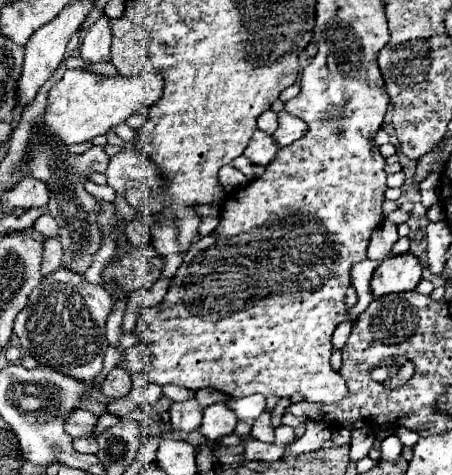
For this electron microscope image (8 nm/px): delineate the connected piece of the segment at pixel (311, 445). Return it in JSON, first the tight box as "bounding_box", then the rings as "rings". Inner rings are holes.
{"bounding_box":[284,422,332,454],"rings":[[[306,422],[306,434],[300,436],[298,440],[290,442],[284,446],[284,454],[302,454],[302,452],[312,452],[322,446],[326,446],[332,438],[332,428],[324,422]]]}

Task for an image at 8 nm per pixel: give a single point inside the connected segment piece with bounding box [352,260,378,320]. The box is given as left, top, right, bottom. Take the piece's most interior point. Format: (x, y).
(362, 272)

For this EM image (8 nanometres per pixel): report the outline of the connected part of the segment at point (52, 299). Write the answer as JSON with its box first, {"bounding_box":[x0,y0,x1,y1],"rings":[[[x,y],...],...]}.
{"bounding_box":[14,266,112,382],"rings":[[[60,266],[34,288],[30,302],[16,316],[14,332],[18,334],[22,348],[26,348],[40,366],[90,382],[102,372],[104,352],[108,346],[104,334],[108,308],[112,308],[112,296],[104,286],[90,284],[84,274]]]}

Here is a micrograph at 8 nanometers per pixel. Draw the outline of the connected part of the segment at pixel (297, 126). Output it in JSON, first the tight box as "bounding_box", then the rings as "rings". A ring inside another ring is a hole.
{"bounding_box":[272,110,308,148],"rings":[[[286,110],[278,114],[278,124],[280,124],[280,126],[278,126],[278,130],[276,130],[272,136],[274,136],[274,140],[280,144],[280,148],[292,144],[292,142],[298,140],[298,138],[302,138],[302,136],[306,134],[306,128],[308,128],[304,120],[294,118],[294,116],[288,114]]]}

